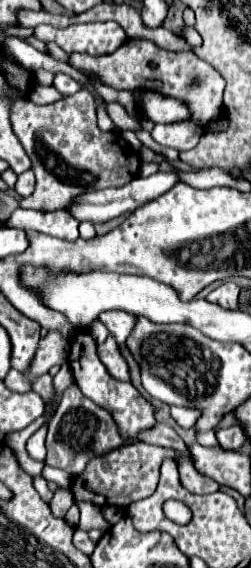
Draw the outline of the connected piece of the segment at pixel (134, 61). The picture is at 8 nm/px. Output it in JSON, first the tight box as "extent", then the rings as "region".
{"extent":[70,39,226,125],"region":[[[130,39],[110,55],[92,57],[86,53],[72,53],[70,65],[76,69],[94,71],[102,83],[118,91],[144,89],[144,91],[154,91],[180,99],[188,103],[190,119],[198,125],[206,125],[222,111],[222,93],[226,83],[222,75],[216,73],[206,61],[196,57],[194,51],[168,51],[146,39],[138,39],[138,41]]]}

